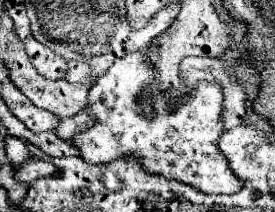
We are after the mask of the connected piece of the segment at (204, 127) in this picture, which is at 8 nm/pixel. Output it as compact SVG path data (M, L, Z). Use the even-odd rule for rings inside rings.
M140 49L136 53L130 53L122 59L118 59L88 91L88 113L94 117L94 125L82 133L76 133L72 139L68 139L74 147L80 149L80 157L92 165L104 165L112 163L120 157L136 157L140 159L140 165L150 175L164 175L168 179L192 185L200 193L206 195L220 195L220 193L236 193L242 187L242 181L234 177L230 171L230 165L226 157L218 151L216 139L222 135L222 91L216 83L200 83L196 91L188 91L182 87L182 91L166 93L166 95L154 95L154 109L156 115L152 119L144 117L140 111L140 105L136 101L138 93L142 91L142 83L152 81L152 65L146 61L146 51Z

